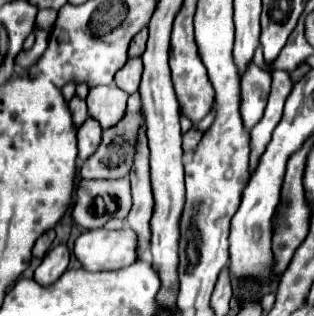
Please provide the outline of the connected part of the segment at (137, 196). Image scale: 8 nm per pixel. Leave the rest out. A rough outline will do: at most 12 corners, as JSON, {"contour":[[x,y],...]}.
{"contour":[[146,128],[132,166],[126,224],[140,236],[138,260],[150,260],[154,208]]}

